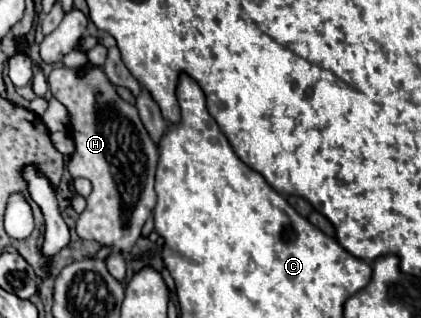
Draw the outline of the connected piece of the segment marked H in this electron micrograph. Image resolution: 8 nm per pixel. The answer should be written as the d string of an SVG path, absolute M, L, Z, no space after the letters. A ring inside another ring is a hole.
M59 66L51 70L47 82L51 94L67 108L71 120L69 134L75 152L67 162L67 170L71 176L83 176L93 184L93 192L87 196L87 208L77 220L77 234L83 240L97 240L101 246L111 248L105 258L107 270L115 280L125 284L127 256L157 204L157 194L153 190L157 146L145 130L137 108L117 94L103 68ZM81 70L85 70L83 76L79 76Z

